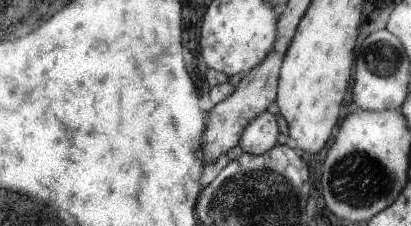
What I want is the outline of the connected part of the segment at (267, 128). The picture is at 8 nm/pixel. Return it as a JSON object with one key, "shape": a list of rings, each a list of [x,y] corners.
{"shape":[[[264,111],[243,128],[238,146],[243,149],[243,153],[251,155],[261,155],[268,152],[276,146],[275,142],[278,142],[277,124],[275,116]]]}

